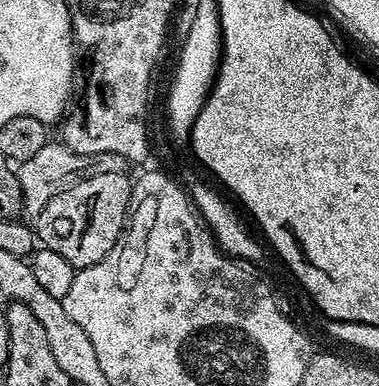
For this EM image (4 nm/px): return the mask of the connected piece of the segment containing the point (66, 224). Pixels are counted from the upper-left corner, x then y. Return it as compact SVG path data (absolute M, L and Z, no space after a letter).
M123 170L114 173L98 173L87 179L77 179L58 197L46 205L34 219L34 234L46 250L53 250L66 257L74 268L89 267L120 240L132 207L133 180L123 175Z

